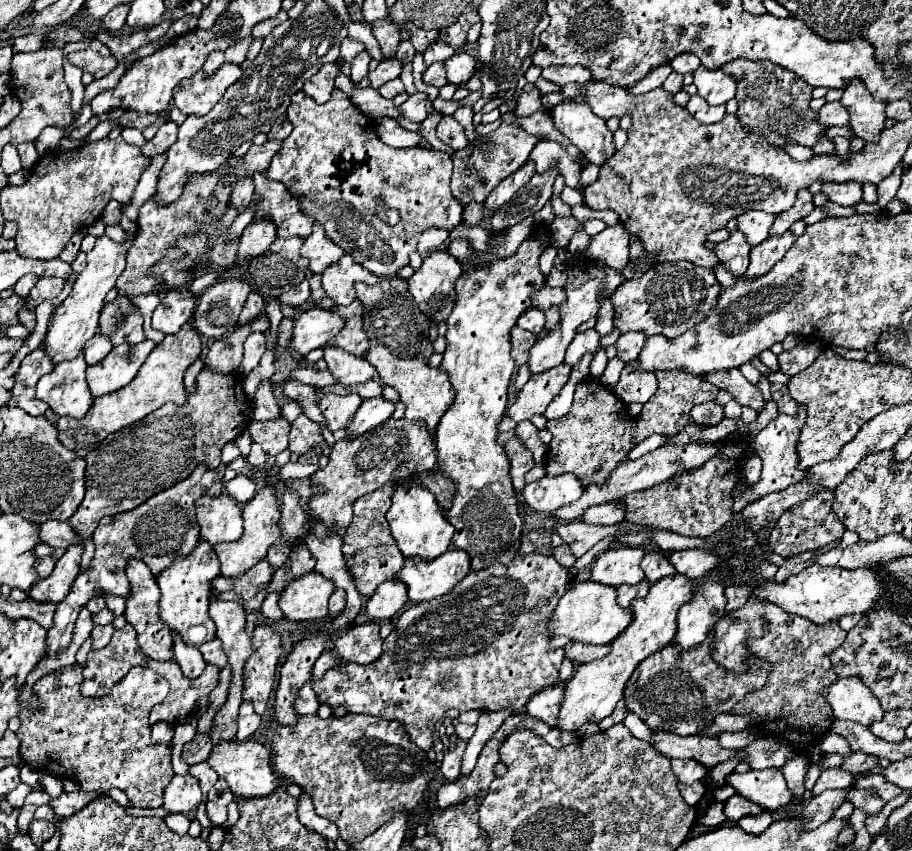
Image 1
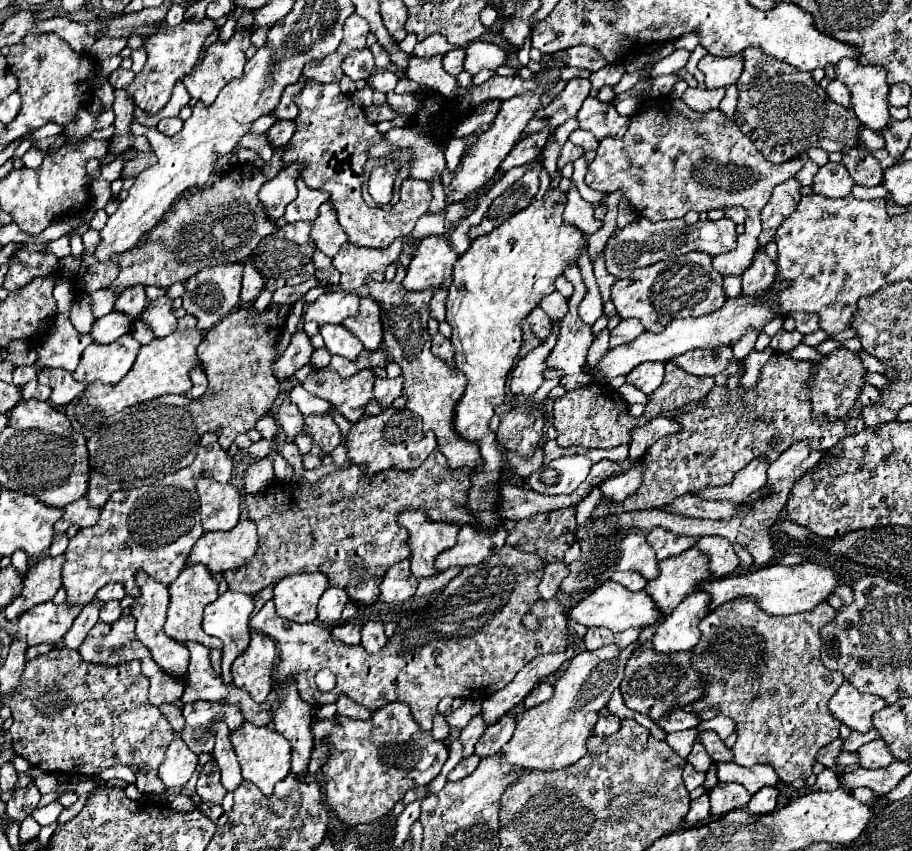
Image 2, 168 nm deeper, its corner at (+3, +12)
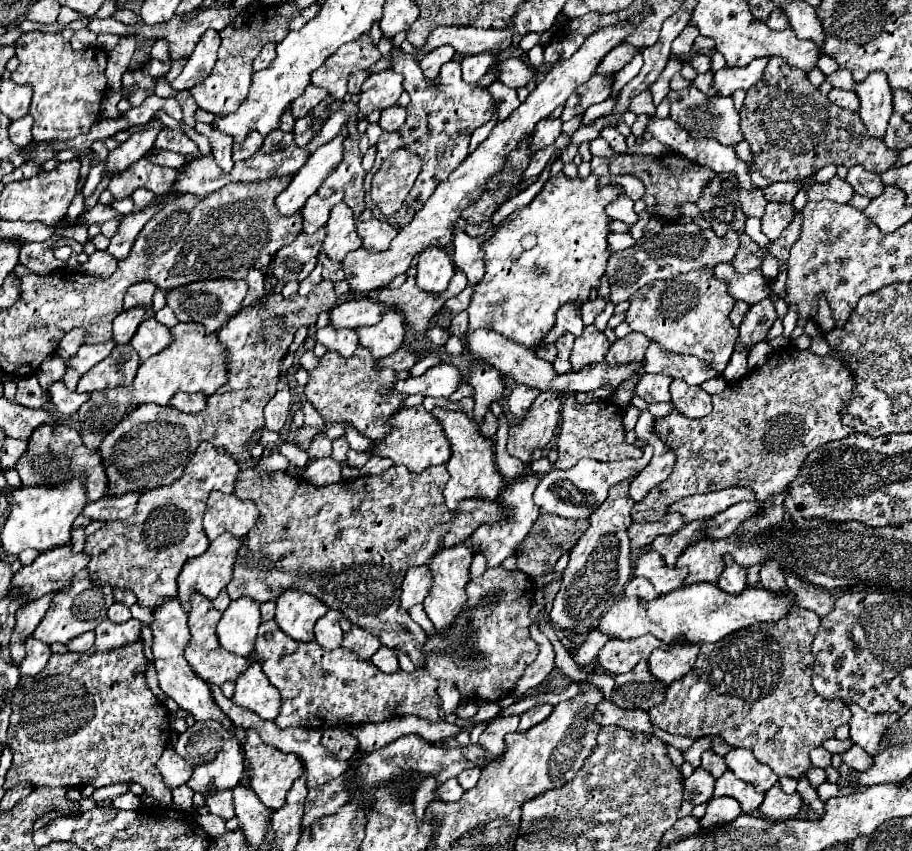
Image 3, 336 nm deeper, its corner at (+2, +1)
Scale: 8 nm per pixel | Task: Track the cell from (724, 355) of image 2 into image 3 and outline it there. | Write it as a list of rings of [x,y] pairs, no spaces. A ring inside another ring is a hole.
[[[650,342],[646,350],[644,372],[666,374],[670,378],[684,380],[690,386],[700,386],[710,378],[722,376],[720,372],[714,372],[712,368],[708,368],[708,364],[702,364],[702,360],[698,360],[696,356],[682,356],[682,354],[662,350],[656,342]]]

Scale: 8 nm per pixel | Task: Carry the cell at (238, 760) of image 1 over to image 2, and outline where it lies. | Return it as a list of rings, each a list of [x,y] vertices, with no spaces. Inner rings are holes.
[[[247,721],[241,725],[241,729],[237,729],[231,735],[231,741],[233,741],[235,753],[237,753],[239,765],[243,769],[243,779],[255,783],[263,791],[263,795],[271,797],[275,783],[279,783],[281,779],[285,779],[289,775],[289,767],[291,767],[291,745],[289,745],[289,741],[271,727],[261,729],[253,723],[247,723]]]

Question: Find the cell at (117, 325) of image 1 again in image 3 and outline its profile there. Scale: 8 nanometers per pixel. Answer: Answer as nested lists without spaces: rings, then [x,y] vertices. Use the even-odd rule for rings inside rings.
[[[138,282],[134,286],[130,286],[126,290],[124,296],[124,310],[130,310],[134,306],[142,306],[142,308],[150,308],[152,306],[152,294],[154,294],[154,284],[152,282]]]

